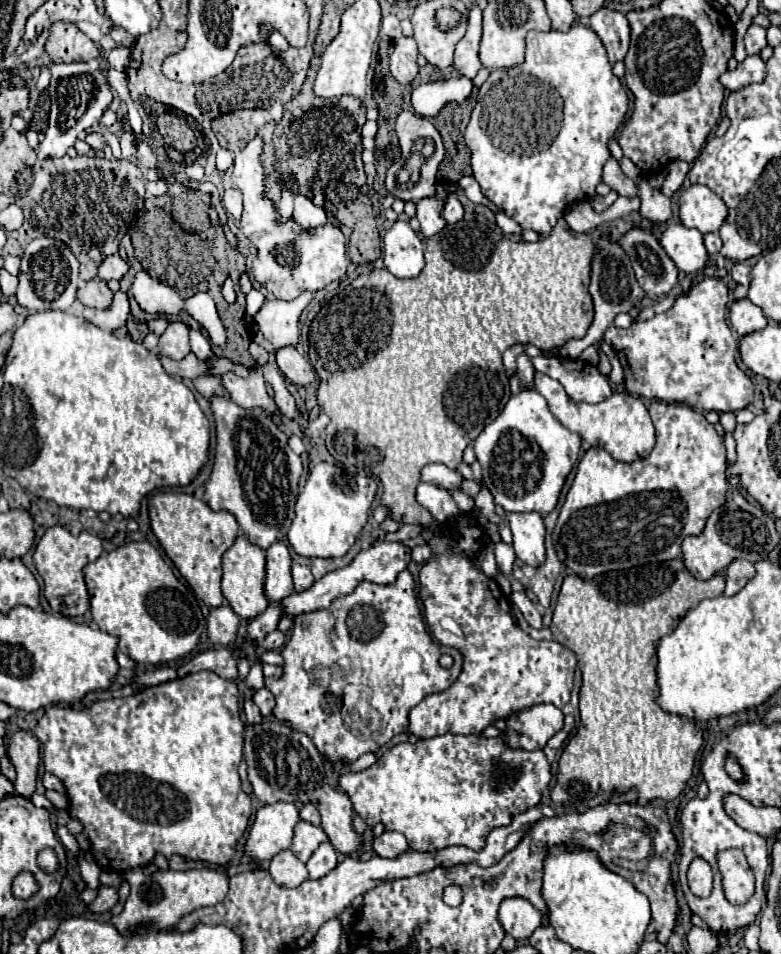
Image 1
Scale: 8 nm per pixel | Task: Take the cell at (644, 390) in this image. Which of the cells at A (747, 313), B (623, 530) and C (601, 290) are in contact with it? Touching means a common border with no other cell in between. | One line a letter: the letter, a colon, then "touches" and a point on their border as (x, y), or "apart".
A: touches (728, 322)
B: touches (677, 403)
C: touches (604, 331)

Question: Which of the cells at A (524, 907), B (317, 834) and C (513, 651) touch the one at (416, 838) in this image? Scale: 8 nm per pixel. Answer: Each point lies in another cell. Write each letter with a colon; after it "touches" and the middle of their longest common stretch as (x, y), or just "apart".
A: apart
B: apart
C: touches (448, 733)

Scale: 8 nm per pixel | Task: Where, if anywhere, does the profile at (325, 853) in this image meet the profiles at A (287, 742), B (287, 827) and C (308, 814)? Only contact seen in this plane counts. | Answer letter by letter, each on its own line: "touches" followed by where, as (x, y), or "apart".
A: touches (332, 846)
B: apart
C: apart

